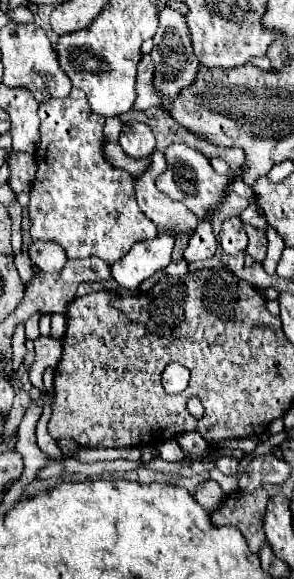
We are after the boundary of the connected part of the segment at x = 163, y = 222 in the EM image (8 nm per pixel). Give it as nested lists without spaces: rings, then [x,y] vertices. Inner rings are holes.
[[[163,152],[151,154],[151,162],[147,170],[139,176],[133,178],[135,182],[135,196],[137,204],[155,222],[159,232],[169,232],[169,234],[179,234],[179,232],[191,232],[197,228],[197,218],[187,210],[181,202],[175,202],[167,198],[163,192],[155,188],[155,178],[165,170],[165,158]]]

